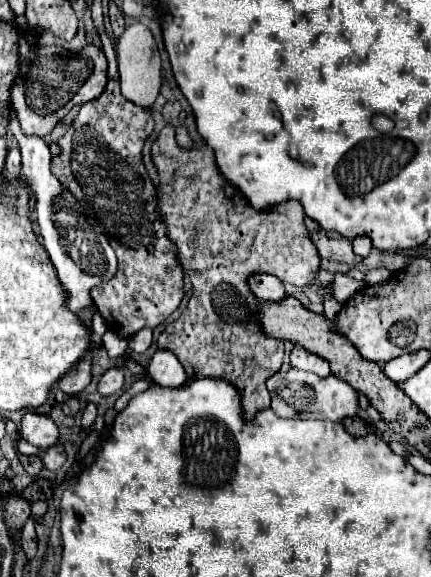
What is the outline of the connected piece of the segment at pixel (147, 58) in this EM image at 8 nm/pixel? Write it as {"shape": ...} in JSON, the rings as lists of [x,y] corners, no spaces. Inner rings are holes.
{"shape":[[[138,22],[128,26],[116,40],[116,54],[118,54],[120,88],[122,88],[124,98],[134,102],[136,106],[142,106],[142,108],[152,106],[160,92],[162,78],[160,78],[160,56],[158,56],[156,42],[154,42],[150,30]],[[140,52],[142,52],[142,58],[140,58]]]}

